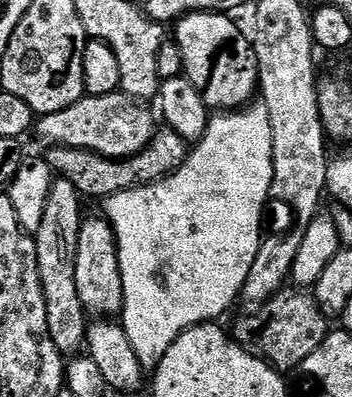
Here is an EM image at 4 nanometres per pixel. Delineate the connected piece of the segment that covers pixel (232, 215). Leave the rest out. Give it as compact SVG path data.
M261 101L251 102L249 105L229 113L218 113L210 120L202 138L193 144L186 160L168 177L156 181L152 185L144 185L135 191L125 191L109 195L104 200L105 218L114 229L114 240L118 243L118 264L124 285L124 301L120 326L126 330L128 341L132 341L132 349L136 349L136 357L143 369L153 369L168 353L168 349L190 327L199 327L202 323L213 323L221 320L221 315L235 302L239 302L242 286L248 277L248 269L252 261L256 261L256 253L262 244L264 223L260 216L263 214L266 201L270 198L270 158L272 157L272 133L268 121L268 109Z

